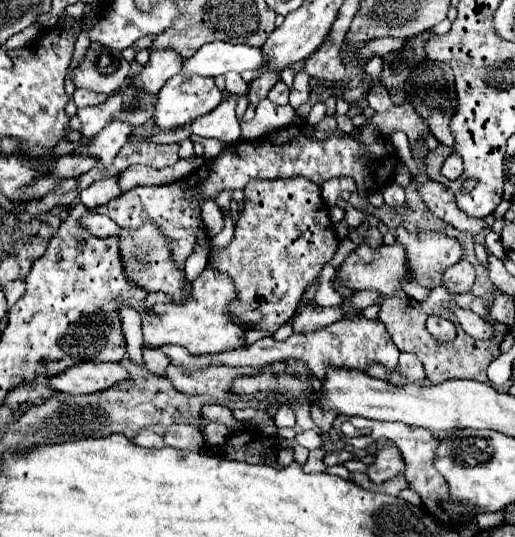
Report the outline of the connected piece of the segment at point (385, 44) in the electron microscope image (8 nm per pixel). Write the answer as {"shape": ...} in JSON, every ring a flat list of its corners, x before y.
{"shape":[[384,37,384,39,374,39,370,41,368,45,364,45,360,51,358,51,358,57,360,59,370,59,374,55,386,55,386,53,392,53,392,51,398,51,402,49,406,43,410,43,410,39,394,39,394,37]]}

